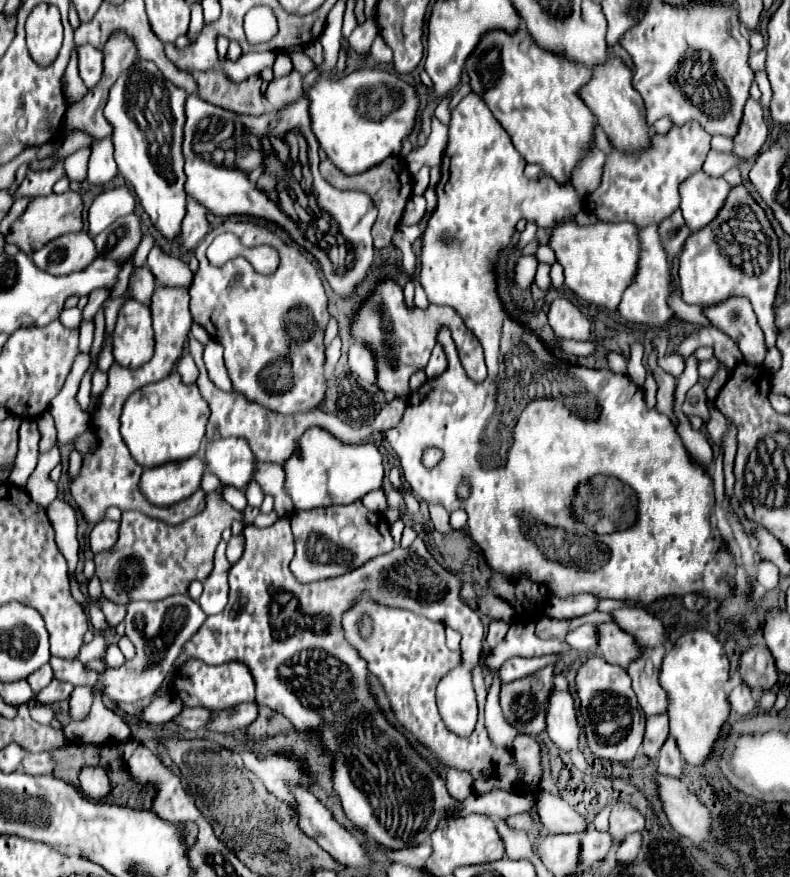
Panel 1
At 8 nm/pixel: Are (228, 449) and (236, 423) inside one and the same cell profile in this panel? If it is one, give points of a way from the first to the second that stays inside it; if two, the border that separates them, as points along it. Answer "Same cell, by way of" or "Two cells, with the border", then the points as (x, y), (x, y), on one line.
Two cells, with the border (205, 441), (219, 441), (227, 439), (228, 437), (244, 438), (251, 445), (252, 451), (254, 452), (254, 455), (256, 456), (257, 460)

